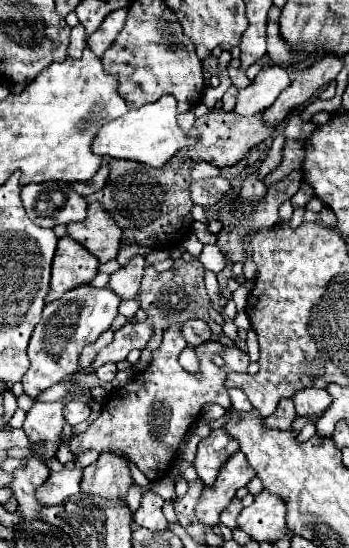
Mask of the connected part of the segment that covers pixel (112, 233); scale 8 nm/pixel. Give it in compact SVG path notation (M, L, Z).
M90 204L86 220L78 224L68 224L66 230L68 230L68 236L80 242L100 262L108 262L118 256L122 230L104 212L102 204Z

